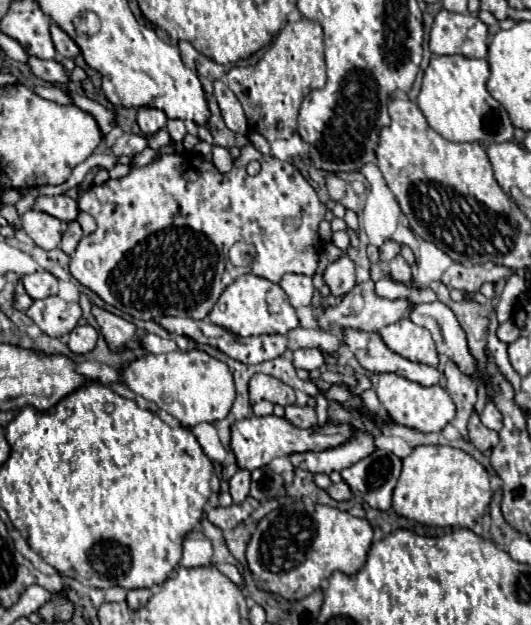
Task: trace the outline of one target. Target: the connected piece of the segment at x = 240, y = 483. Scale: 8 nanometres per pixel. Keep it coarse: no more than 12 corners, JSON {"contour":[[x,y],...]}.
{"contour":[[238,470],[230,478],[234,504],[246,500],[250,490],[250,472]]}

